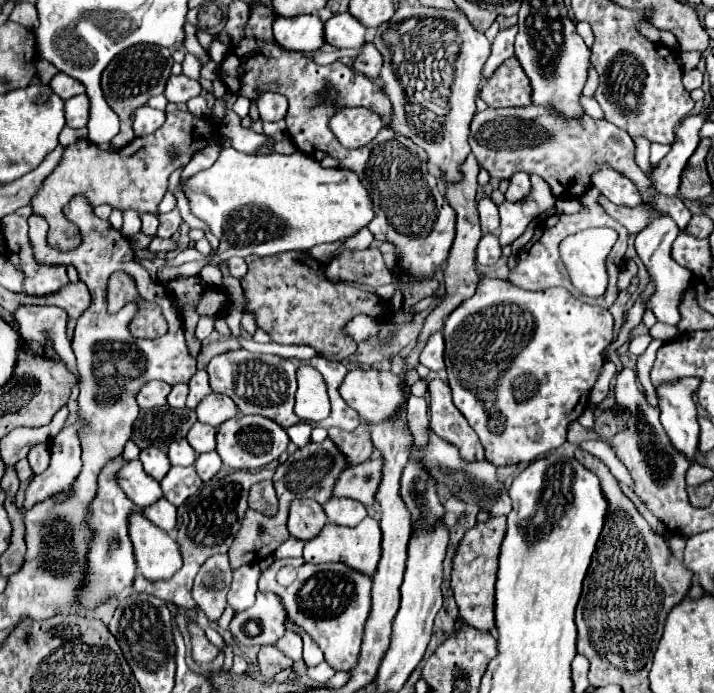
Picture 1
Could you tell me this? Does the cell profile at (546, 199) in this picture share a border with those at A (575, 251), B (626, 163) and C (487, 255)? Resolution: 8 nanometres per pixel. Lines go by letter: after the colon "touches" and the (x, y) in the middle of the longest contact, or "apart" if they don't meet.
A: apart
B: touches (546, 182)
C: touches (499, 240)

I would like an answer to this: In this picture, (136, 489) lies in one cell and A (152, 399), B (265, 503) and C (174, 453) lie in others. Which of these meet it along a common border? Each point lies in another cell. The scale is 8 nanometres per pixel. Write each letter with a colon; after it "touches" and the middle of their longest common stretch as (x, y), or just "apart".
A: apart
B: apart
C: apart

